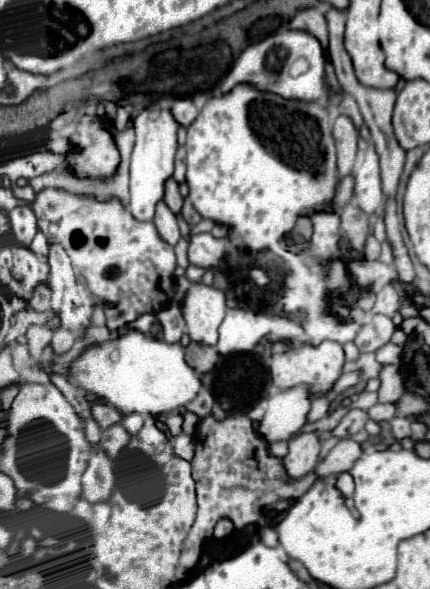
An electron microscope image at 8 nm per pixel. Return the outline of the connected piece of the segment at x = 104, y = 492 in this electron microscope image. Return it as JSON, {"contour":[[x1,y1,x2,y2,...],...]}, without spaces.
{"contour":[[95,445,93,455,89,459,89,465,83,473,83,493,81,493,81,497,89,503,107,501,111,497,113,485,115,485,113,463,105,455,105,451,99,445]]}

